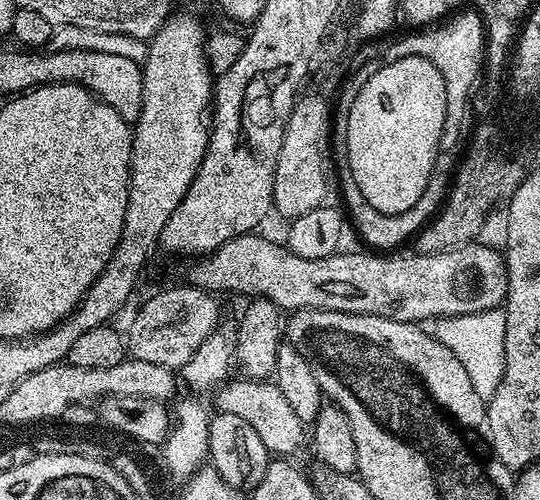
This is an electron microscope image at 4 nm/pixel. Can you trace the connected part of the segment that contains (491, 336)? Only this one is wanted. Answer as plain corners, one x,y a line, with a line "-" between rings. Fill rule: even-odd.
493,308
483,312
473,312
463,316
444,316
433,325
433,335
456,358
460,358
460,366
468,374
476,394
489,401
500,386
506,369
506,351
504,350
504,334
506,333
506,313
502,308

